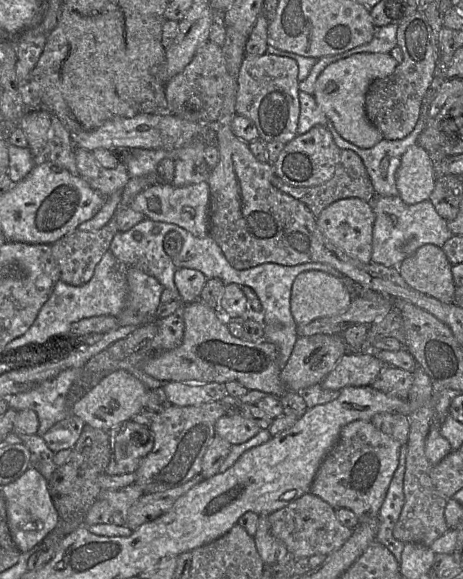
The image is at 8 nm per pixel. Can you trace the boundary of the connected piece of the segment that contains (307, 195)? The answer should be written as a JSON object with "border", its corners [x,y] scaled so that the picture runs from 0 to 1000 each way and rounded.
{"border":[[[737,259],[734,276],[719,306],[689,321],[633,323],[616,318],[596,304],[587,307],[585,316],[607,332],[659,352],[683,377],[706,356],[734,344],[775,342],[790,349],[801,349],[812,339],[806,318],[782,275],[758,259]]]}

